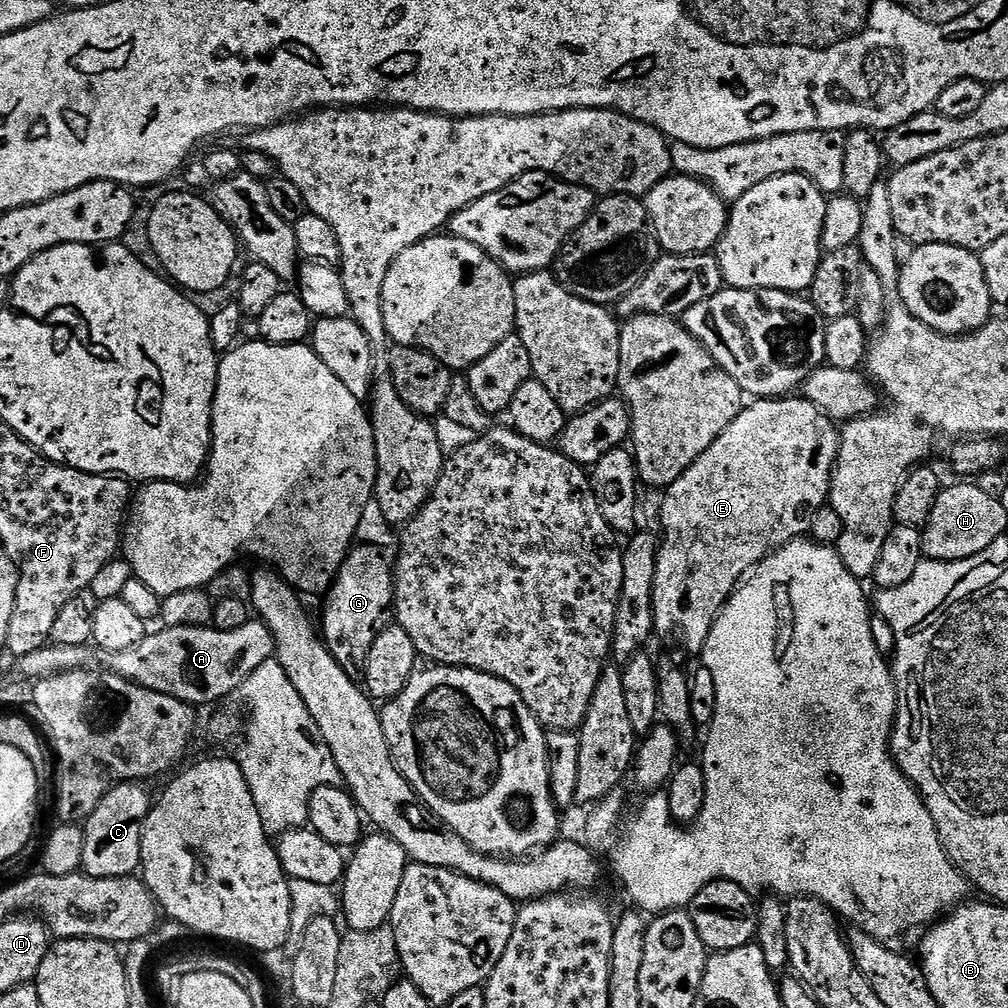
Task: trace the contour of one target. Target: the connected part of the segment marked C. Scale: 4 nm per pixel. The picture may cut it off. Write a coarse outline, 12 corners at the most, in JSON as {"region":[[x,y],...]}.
{"region":[[114,786],[83,821],[81,869],[122,878],[142,868],[153,797]]}

